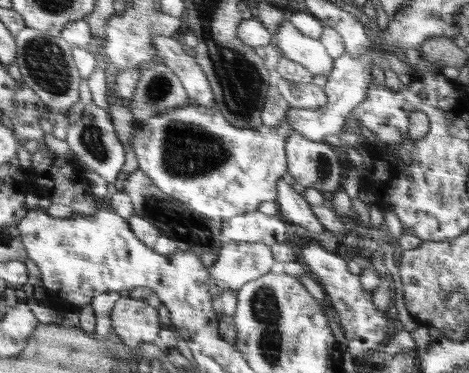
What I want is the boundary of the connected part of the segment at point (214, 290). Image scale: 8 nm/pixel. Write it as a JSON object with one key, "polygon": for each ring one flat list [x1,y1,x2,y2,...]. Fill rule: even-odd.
{"polygon":[[234,242,224,245,218,250,218,257,212,267,209,267,210,281,208,281,208,292,211,299,219,296,223,291,238,291,244,284,258,277,266,275,274,265,271,247,262,242]]}

